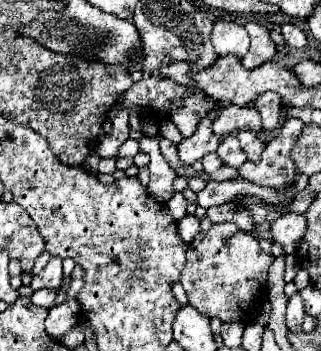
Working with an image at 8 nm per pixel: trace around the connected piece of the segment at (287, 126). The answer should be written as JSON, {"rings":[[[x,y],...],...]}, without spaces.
{"rings":[[[287,118],[283,128],[279,130],[279,134],[267,144],[267,148],[263,150],[261,162],[255,164],[251,168],[251,162],[243,164],[243,168],[239,168],[239,178],[241,180],[249,180],[255,182],[259,186],[269,186],[269,188],[279,188],[291,180],[295,180],[297,176],[297,168],[289,156],[293,144],[297,142],[299,134],[303,132],[305,124],[301,120],[295,118]]]}

